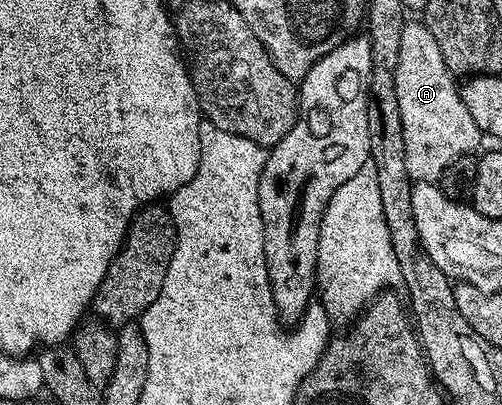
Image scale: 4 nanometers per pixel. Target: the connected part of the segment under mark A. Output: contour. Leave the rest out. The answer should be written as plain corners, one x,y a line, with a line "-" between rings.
407,21
400,36
400,64
396,64
396,100
400,100
400,120
404,128
404,152
408,172
414,182
437,183
441,179
444,168
452,164
457,158
465,158
475,153
478,141
484,138
476,120
464,108
456,82
452,79
452,71
447,66
444,56
440,52
440,44
432,36
430,29
421,21

